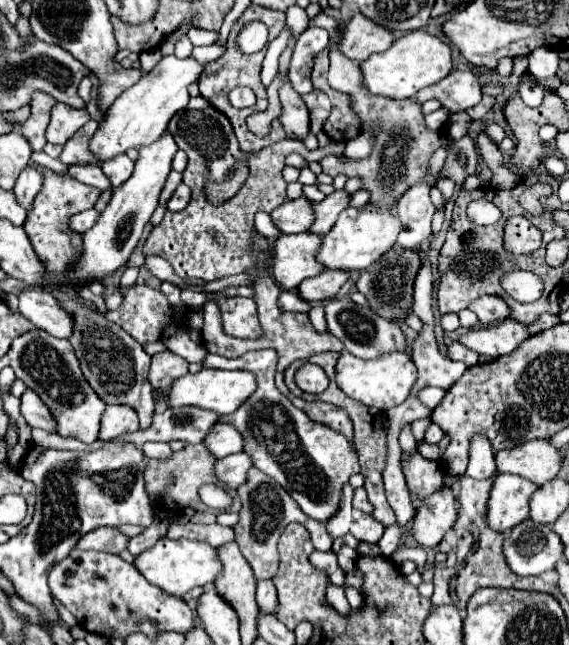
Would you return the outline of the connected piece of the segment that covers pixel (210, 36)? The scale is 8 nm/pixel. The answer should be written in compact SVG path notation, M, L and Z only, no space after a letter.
M192 28L188 32L188 37L193 46L208 46L215 42L218 31L206 31L198 28Z

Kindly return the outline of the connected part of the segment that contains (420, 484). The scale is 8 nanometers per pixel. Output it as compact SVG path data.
M415 450L413 454L403 454L401 468L409 492L419 496L421 500L443 488L443 464L423 458L419 450Z

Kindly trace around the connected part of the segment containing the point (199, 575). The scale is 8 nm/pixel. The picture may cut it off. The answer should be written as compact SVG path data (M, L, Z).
M161 538L155 546L147 548L139 556L135 556L133 566L157 588L161 588L169 596L181 598L195 586L209 586L213 584L213 576L221 570L221 562L217 560L215 548L205 542L191 542L191 540L169 540Z

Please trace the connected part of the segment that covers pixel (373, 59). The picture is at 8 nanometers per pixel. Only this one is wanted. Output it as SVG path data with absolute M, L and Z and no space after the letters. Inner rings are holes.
M425 30L403 34L387 52L373 54L359 64L363 74L363 88L373 96L385 96L391 100L405 100L415 96L417 90L443 80L451 72L451 66L451 48Z

